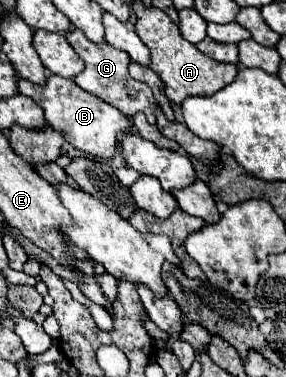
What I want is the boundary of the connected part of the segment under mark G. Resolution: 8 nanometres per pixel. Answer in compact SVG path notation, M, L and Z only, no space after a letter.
M77 27L69 29L65 37L67 37L69 45L75 49L75 53L85 61L83 73L79 73L79 75L73 77L73 81L75 81L81 89L85 89L87 93L91 93L91 95L103 99L105 103L109 103L109 105L113 105L113 107L117 107L125 117L133 117L135 113L143 111L143 113L147 115L147 121L149 121L149 123L155 123L155 113L153 113L155 101L153 101L153 93L151 93L151 89L149 89L145 83L135 81L135 79L129 75L129 71L127 71L129 55L127 55L125 51L121 51L121 49L109 45L109 43L93 43L93 41L89 41L89 39L83 35L83 31L77 29Z

